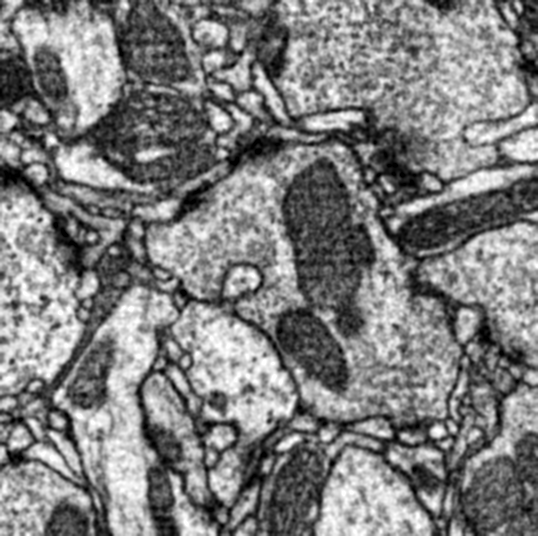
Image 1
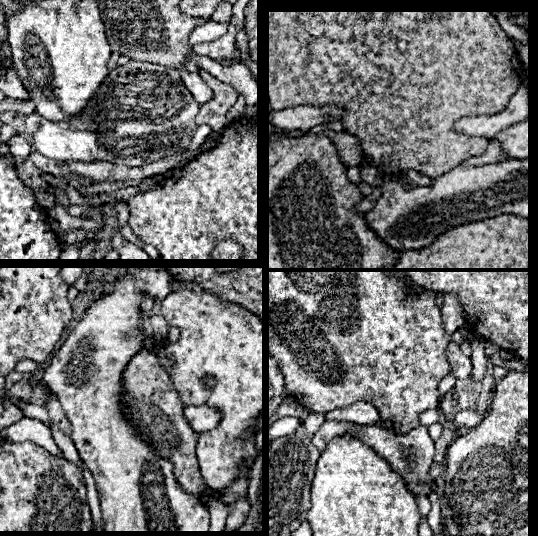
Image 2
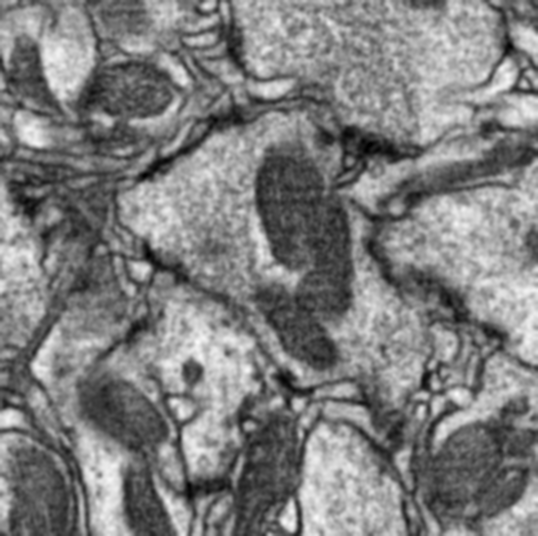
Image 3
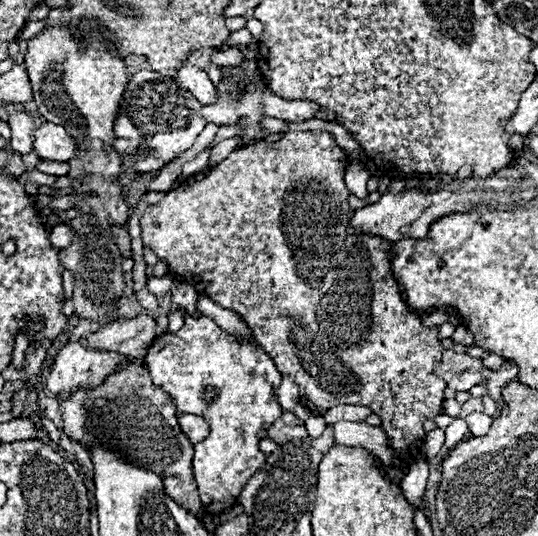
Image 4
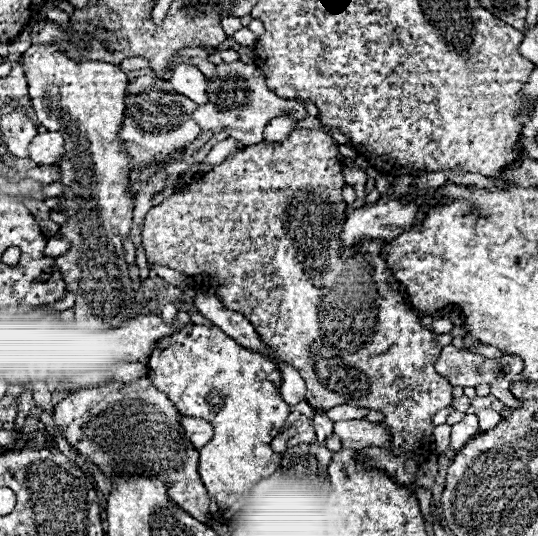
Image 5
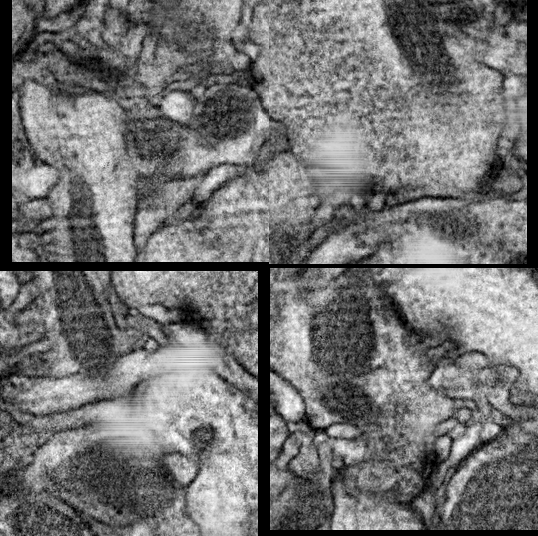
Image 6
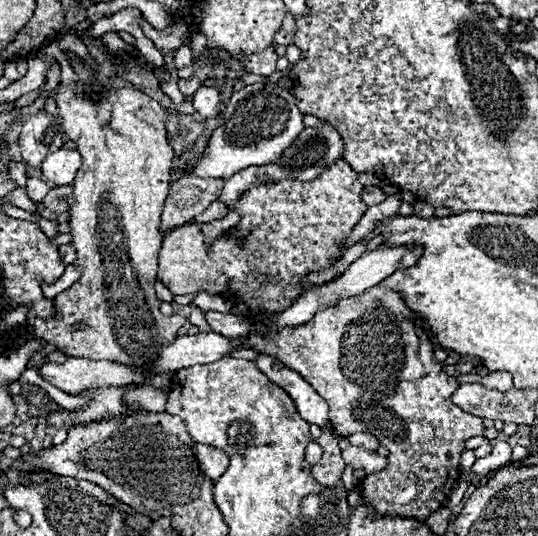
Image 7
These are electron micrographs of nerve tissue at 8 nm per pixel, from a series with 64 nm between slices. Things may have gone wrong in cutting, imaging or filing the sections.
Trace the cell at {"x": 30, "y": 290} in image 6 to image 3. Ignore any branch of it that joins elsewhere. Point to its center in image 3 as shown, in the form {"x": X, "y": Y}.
{"x": 45, "y": 216}

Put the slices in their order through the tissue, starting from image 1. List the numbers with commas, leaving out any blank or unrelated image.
1, 2, 3, 4, 5, 6, 7

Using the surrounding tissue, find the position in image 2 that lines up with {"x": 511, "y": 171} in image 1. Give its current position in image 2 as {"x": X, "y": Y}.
{"x": 498, "y": 164}

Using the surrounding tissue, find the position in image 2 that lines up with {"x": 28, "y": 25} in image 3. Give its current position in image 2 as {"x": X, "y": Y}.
{"x": 41, "y": 33}

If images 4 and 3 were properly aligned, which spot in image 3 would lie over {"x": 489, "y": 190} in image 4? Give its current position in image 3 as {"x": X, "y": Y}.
{"x": 465, "y": 164}

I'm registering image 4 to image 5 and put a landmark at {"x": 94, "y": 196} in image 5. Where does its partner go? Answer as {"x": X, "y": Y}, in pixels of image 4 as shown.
{"x": 93, "y": 192}

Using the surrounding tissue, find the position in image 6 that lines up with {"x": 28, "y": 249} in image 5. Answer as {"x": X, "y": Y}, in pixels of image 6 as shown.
{"x": 8, "y": 292}

